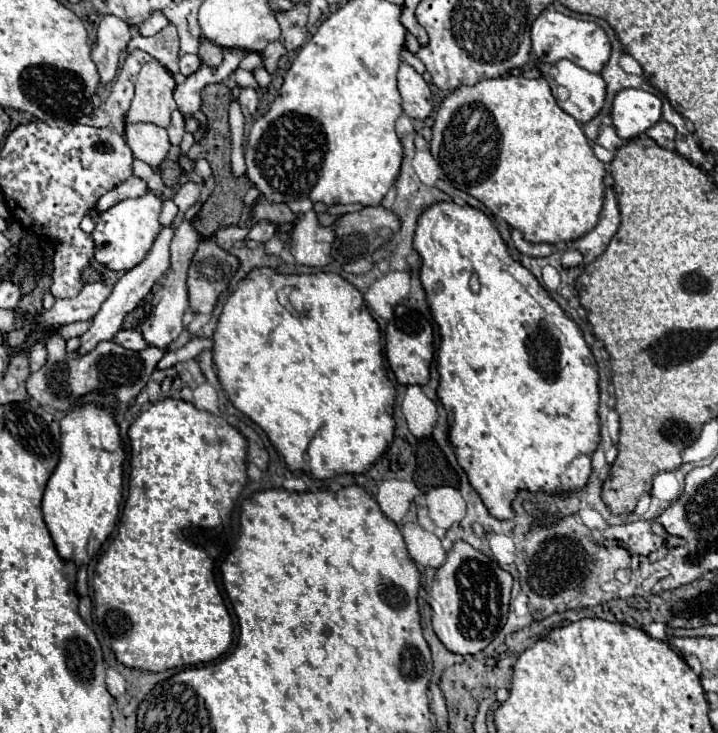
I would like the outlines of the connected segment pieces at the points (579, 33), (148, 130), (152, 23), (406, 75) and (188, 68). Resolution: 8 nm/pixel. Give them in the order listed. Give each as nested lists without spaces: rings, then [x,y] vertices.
[[[545,9],[531,23],[531,43],[533,43],[533,53],[537,55],[537,59],[541,63],[553,65],[559,59],[569,59],[571,63],[575,63],[591,73],[599,73],[611,53],[609,39],[599,25],[557,13],[553,9]]]
[[[129,123],[125,127],[125,137],[135,159],[141,159],[151,167],[157,167],[171,147],[167,129],[151,123]]]
[[[149,17],[147,21],[143,21],[141,25],[131,25],[131,29],[141,35],[141,37],[151,37],[155,33],[159,33],[163,27],[163,21],[159,17]]]
[[[403,61],[399,67],[397,81],[399,81],[401,99],[403,99],[401,103],[403,113],[409,115],[411,119],[421,119],[421,121],[429,117],[433,111],[433,95],[423,75]]]
[[[183,55],[181,59],[179,59],[179,71],[187,77],[187,75],[191,75],[191,73],[195,73],[197,69],[199,69],[199,65],[201,65],[201,59],[197,57],[197,55]]]

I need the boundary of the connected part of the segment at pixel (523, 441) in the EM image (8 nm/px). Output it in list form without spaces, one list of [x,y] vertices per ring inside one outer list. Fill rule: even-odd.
[[[437,201],[431,207],[427,207],[417,221],[417,229],[415,229],[415,237],[413,237],[413,249],[419,253],[421,257],[421,271],[419,271],[419,279],[421,285],[427,293],[427,301],[429,301],[429,309],[431,315],[435,319],[435,323],[439,325],[439,333],[441,333],[441,345],[437,351],[437,371],[439,371],[439,389],[437,389],[437,397],[441,401],[441,405],[447,411],[449,417],[449,441],[455,449],[457,461],[459,465],[467,471],[469,475],[469,483],[475,487],[475,491],[481,495],[483,503],[487,505],[489,513],[495,519],[511,519],[513,517],[513,509],[511,509],[511,501],[517,495],[519,489],[529,489],[529,491],[549,491],[549,493],[569,493],[571,489],[583,487],[591,475],[591,455],[599,445],[599,417],[597,417],[597,409],[599,409],[599,389],[597,389],[597,365],[595,359],[583,339],[581,329],[577,327],[577,323],[573,319],[569,319],[563,309],[547,295],[547,291],[537,283],[537,279],[533,277],[531,271],[527,271],[519,261],[515,261],[509,251],[507,245],[503,243],[499,231],[493,227],[493,223],[489,221],[489,217],[475,209],[475,207],[461,207],[453,201]],[[471,269],[475,269],[479,273],[479,293],[471,293],[469,289],[469,277],[471,277]]]

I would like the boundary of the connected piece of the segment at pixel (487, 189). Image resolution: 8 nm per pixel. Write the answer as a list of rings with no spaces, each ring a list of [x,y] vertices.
[[[497,77],[483,79],[473,87],[459,87],[449,93],[435,115],[431,155],[453,187],[473,195],[495,217],[507,221],[531,243],[575,241],[595,229],[605,191],[605,167],[593,155],[581,125],[567,115],[551,95],[543,77]]]

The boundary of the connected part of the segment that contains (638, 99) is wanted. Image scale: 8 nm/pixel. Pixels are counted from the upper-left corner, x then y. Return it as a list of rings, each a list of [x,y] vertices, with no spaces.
[[[621,89],[611,105],[611,119],[621,139],[631,139],[661,119],[661,99],[641,89]]]

